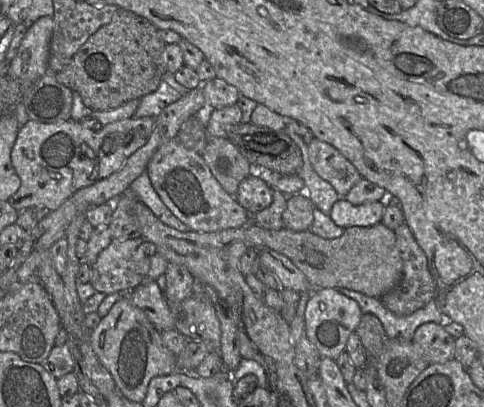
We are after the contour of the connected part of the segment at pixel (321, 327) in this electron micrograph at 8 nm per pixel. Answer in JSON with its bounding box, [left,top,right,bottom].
[304,288,362,360]

